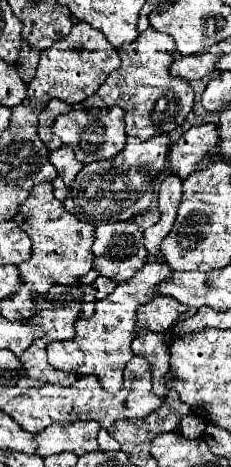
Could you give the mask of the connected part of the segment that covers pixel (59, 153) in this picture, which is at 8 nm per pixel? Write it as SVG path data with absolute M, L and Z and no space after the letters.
M60 146L58 150L50 152L50 162L56 166L58 170L58 176L62 176L64 184L66 186L72 186L76 174L82 170L84 164L80 164L76 158L74 158L74 152L68 148L68 146Z

